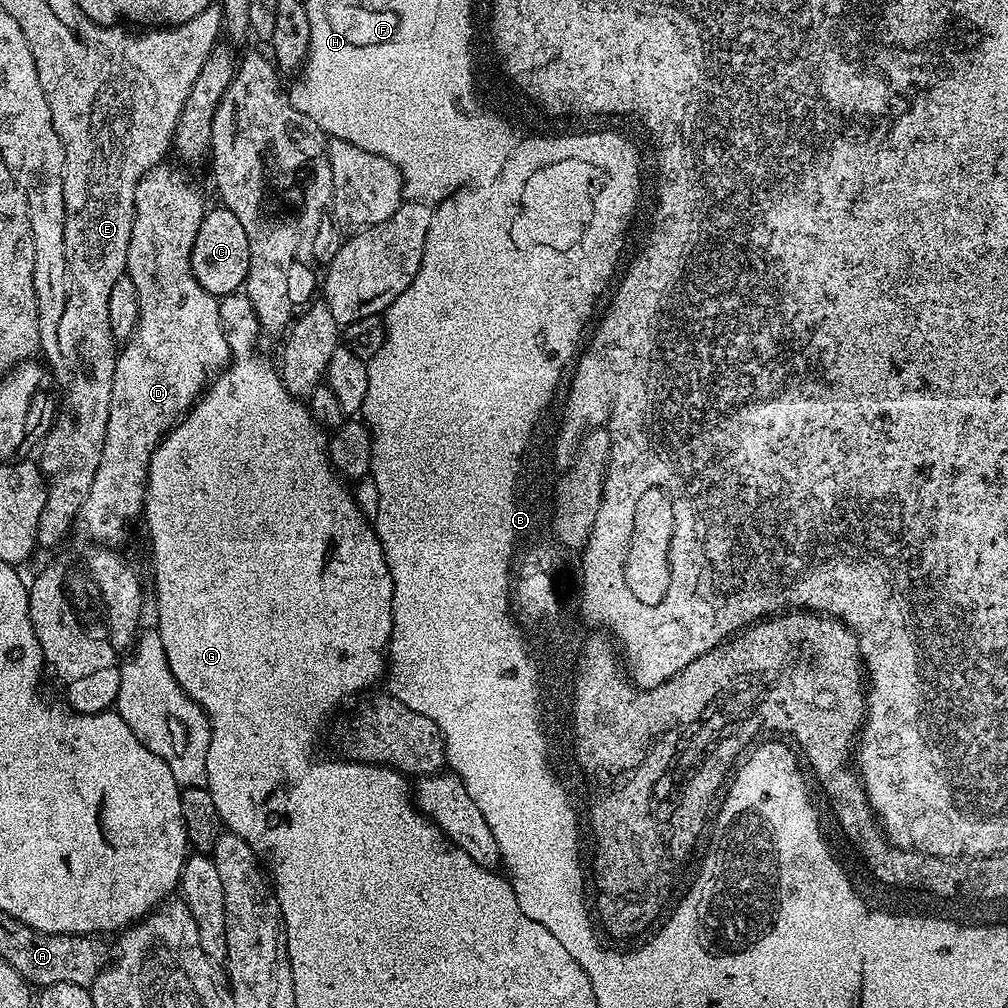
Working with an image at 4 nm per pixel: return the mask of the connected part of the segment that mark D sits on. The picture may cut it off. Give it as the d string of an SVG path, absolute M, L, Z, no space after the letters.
M161 162L156 167L150 169L147 174L138 182L138 190L134 194L136 203L136 213L134 214L134 226L130 234L130 246L128 247L128 266L126 274L134 282L136 291L136 301L140 309L136 319L136 328L132 331L131 336L123 341L116 357L114 366L114 386L110 390L110 418L106 422L106 442L102 450L102 458L98 462L98 470L94 474L94 482L90 482L90 494L86 494L86 502L82 502L80 514L78 517L79 527L84 527L84 532L89 536L89 541L97 545L120 546L128 536L128 527L137 519L141 519L144 510L144 489L148 486L148 463L154 454L154 450L160 445L161 440L187 416L188 411L192 409L193 404L204 394L205 388L209 383L216 379L230 363L230 349L228 347L228 338L225 333L222 322L220 321L220 300L211 296L202 286L198 284L198 278L194 278L192 273L192 263L190 254L194 246L194 238L198 234L198 226L202 224L202 218L206 211L204 196L184 177L184 172L180 168L171 168L168 162Z

